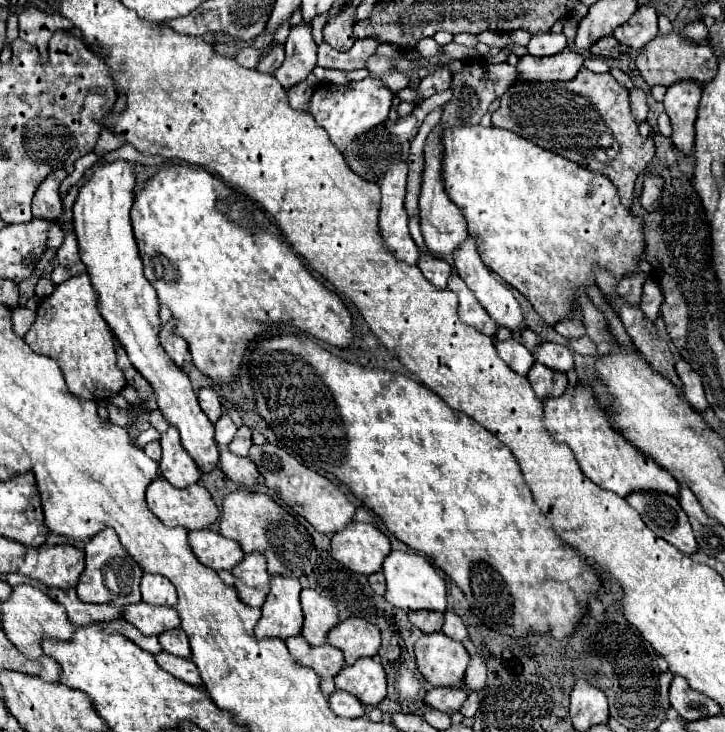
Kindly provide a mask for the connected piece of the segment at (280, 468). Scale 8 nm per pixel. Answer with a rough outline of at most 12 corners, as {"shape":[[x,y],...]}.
{"shape":[[253,445],[265,485],[319,533],[351,523],[355,505],[285,449]]}

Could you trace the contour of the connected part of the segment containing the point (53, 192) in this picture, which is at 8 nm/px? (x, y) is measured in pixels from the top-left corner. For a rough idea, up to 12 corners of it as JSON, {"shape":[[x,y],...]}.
{"shape":[[65,169],[53,171],[35,191],[33,217],[59,219],[59,183]]}

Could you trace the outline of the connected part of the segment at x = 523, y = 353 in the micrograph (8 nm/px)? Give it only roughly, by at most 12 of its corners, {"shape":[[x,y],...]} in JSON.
{"shape":[[515,339],[499,341],[499,357],[519,375],[527,375],[535,357]]}

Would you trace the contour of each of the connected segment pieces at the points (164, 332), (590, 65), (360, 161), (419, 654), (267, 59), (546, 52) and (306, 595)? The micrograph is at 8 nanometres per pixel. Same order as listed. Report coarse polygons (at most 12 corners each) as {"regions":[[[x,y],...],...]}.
{"regions":[[[175,319],[159,333],[167,355],[181,367],[189,347],[173,333]],[[585,59],[583,64],[594,73],[606,73],[609,66],[604,59]],[[415,115],[383,121],[355,139],[347,165],[377,183],[407,163]],[[431,633],[415,643],[419,673],[433,687],[461,687],[469,653]],[[283,45],[273,47],[257,65],[257,71],[273,75],[283,63]],[[541,33],[531,37],[527,51],[549,57],[567,47],[563,33]],[[303,589],[305,625],[301,635],[323,645],[339,623],[335,603]]]}

